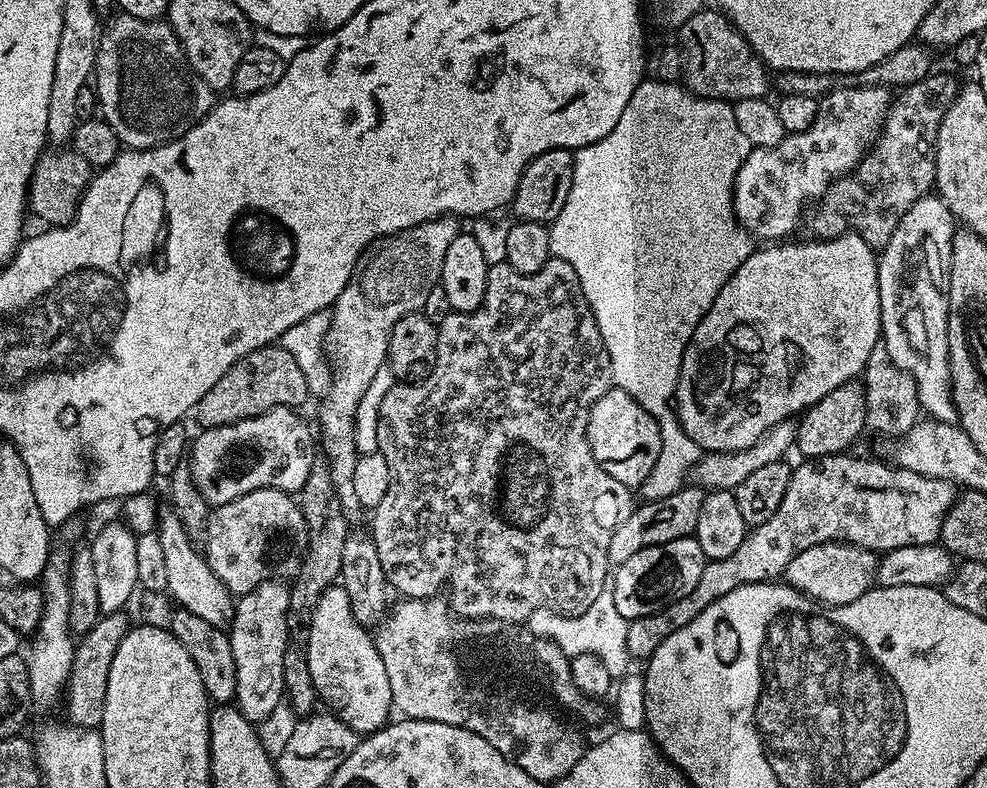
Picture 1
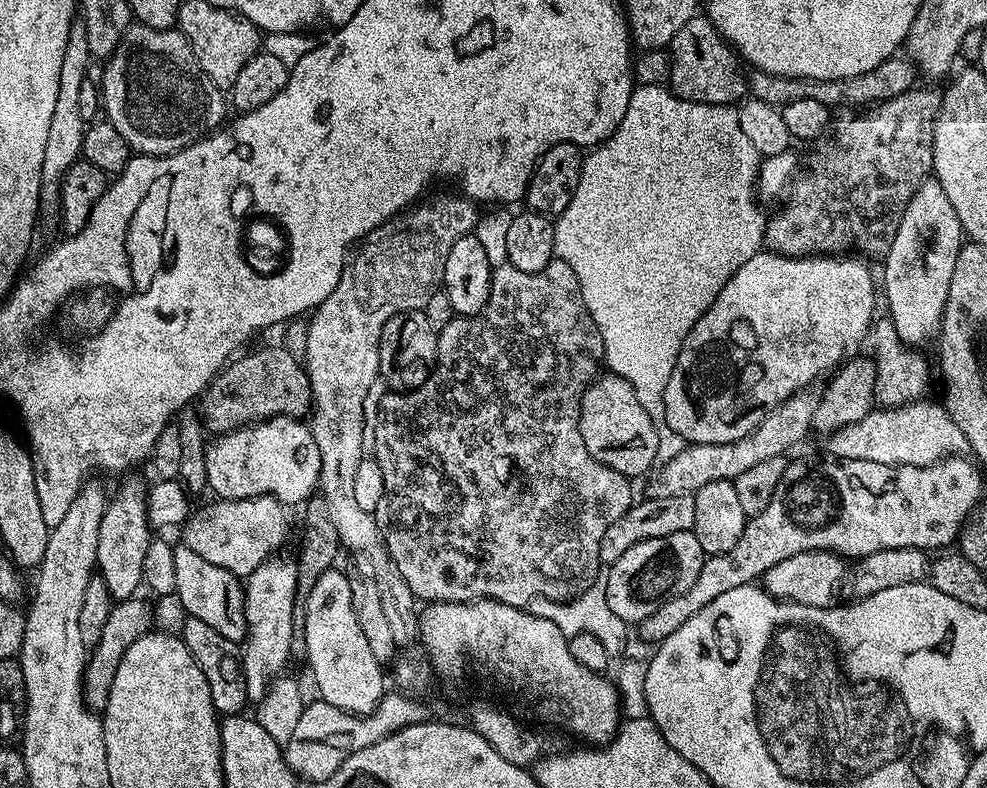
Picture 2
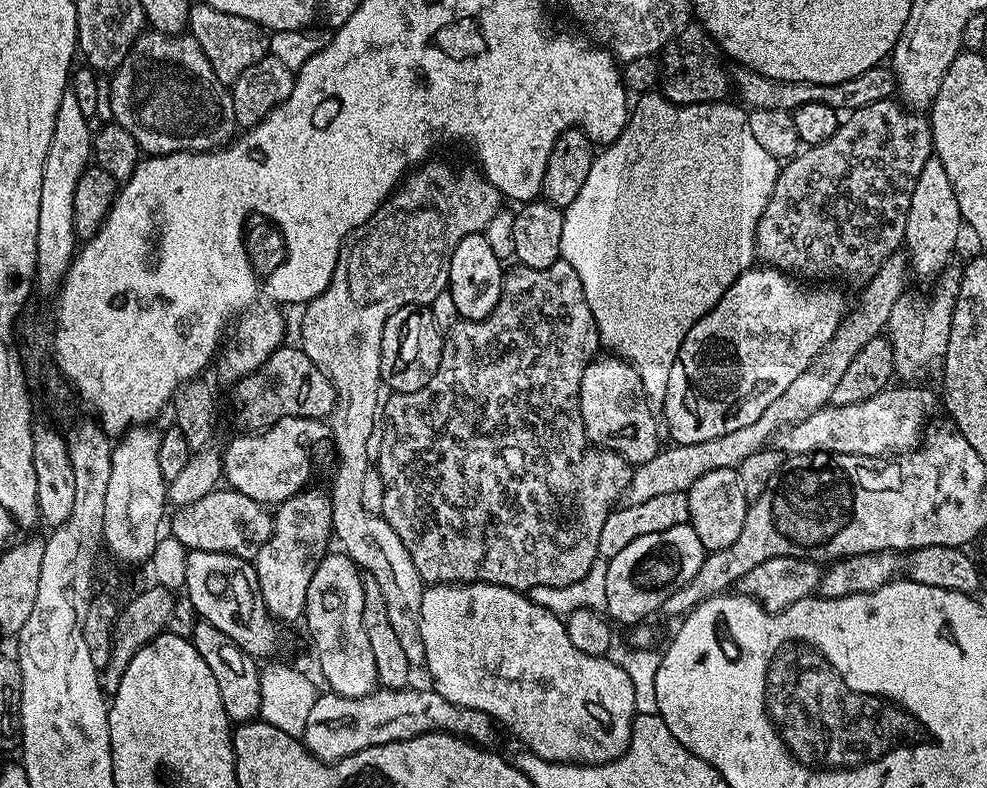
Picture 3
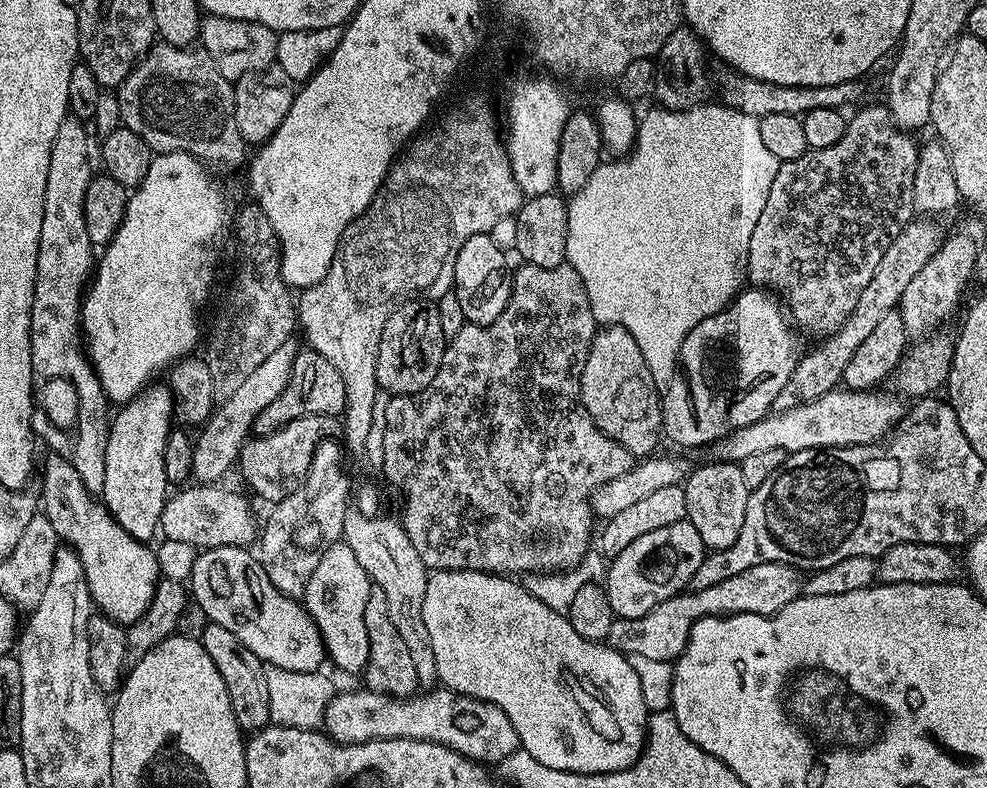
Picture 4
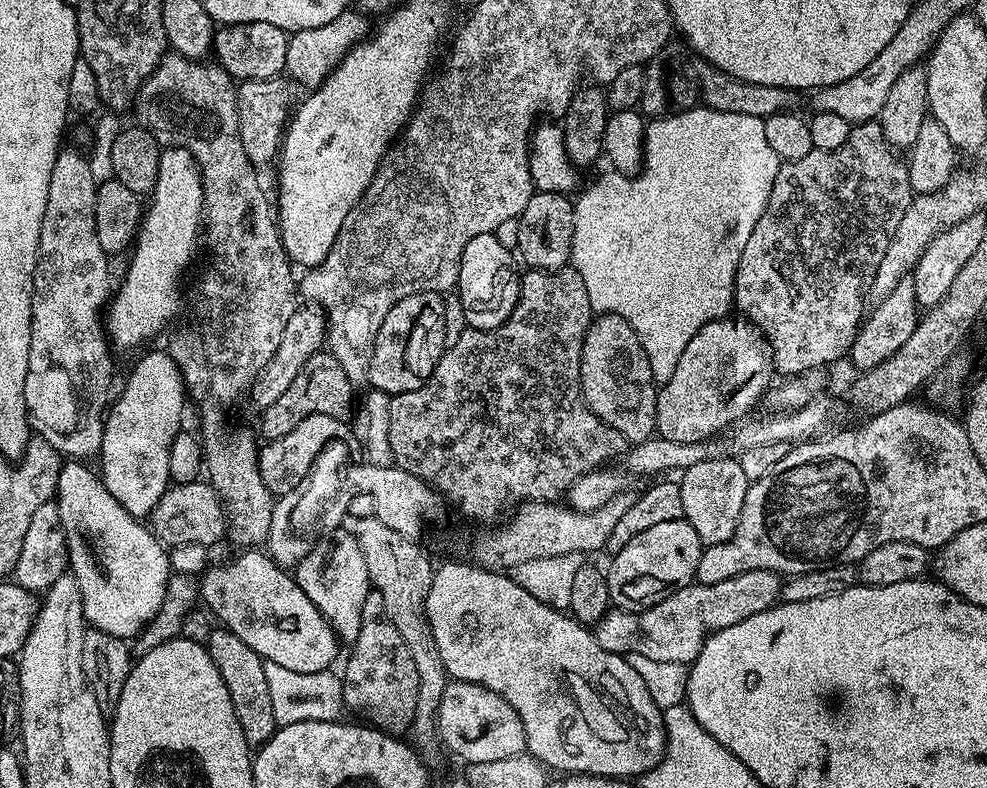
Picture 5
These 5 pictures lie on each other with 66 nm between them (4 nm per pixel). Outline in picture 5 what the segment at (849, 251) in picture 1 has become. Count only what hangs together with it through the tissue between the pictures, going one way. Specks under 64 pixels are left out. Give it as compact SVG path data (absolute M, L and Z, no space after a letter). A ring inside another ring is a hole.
M732 319L712 320L702 326L682 350L674 374L659 385L656 432L662 438L670 442L710 440L743 421L747 412L765 399L774 377L769 349L759 328L747 319Z

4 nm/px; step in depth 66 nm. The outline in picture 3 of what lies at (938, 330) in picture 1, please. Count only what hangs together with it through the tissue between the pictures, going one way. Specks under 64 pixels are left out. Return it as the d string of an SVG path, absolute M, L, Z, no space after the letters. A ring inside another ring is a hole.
M929 158L926 166L922 166L922 174L918 174L918 182L914 186L914 194L910 198L910 210L906 218L906 230L904 231L903 247L906 251L907 259L910 261L910 268L913 273L920 276L935 278L949 267L952 251L956 248L956 239L960 236L962 221L958 210L958 198L954 198L954 188L950 186L950 180L946 175L946 168L942 162L935 158Z

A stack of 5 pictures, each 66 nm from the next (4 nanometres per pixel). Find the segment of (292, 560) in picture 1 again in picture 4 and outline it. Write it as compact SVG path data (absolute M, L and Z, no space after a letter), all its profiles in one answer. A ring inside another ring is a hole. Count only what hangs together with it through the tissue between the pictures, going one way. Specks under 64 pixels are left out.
M196 484L173 491L164 501L160 515L159 531L167 539L188 542L196 550L221 548L221 546L248 546L257 539L258 520L247 500L225 486Z

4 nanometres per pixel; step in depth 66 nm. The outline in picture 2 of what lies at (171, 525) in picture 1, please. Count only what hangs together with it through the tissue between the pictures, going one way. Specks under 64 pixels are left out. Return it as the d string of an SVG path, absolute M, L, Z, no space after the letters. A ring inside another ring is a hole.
M189 555L187 559L189 568L179 569L175 592L182 598L182 606L187 610L188 615L202 618L202 622L214 626L214 630L218 630L218 634L222 634L222 638L226 638L229 642L243 641L248 627L244 613L244 584L241 577L197 556Z

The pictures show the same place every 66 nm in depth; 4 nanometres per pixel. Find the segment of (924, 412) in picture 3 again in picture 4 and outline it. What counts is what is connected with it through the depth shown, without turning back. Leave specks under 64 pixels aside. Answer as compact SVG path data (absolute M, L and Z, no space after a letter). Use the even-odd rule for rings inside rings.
M833 390L817 400L794 406L785 412L773 411L745 428L715 440L710 446L720 462L739 462L762 450L782 450L786 454L811 448L849 448L883 441L904 419L906 404L899 395L887 396L884 390L853 392Z

